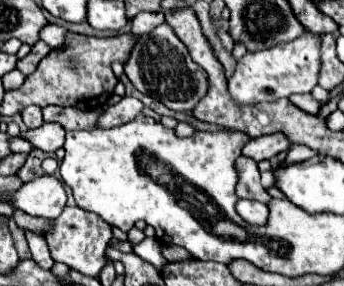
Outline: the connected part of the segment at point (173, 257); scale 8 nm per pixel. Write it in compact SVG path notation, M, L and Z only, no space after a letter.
M164 244L162 246L162 254L168 262L186 262L186 260L192 260L192 254L184 248L178 248L178 246L170 246L170 244Z

